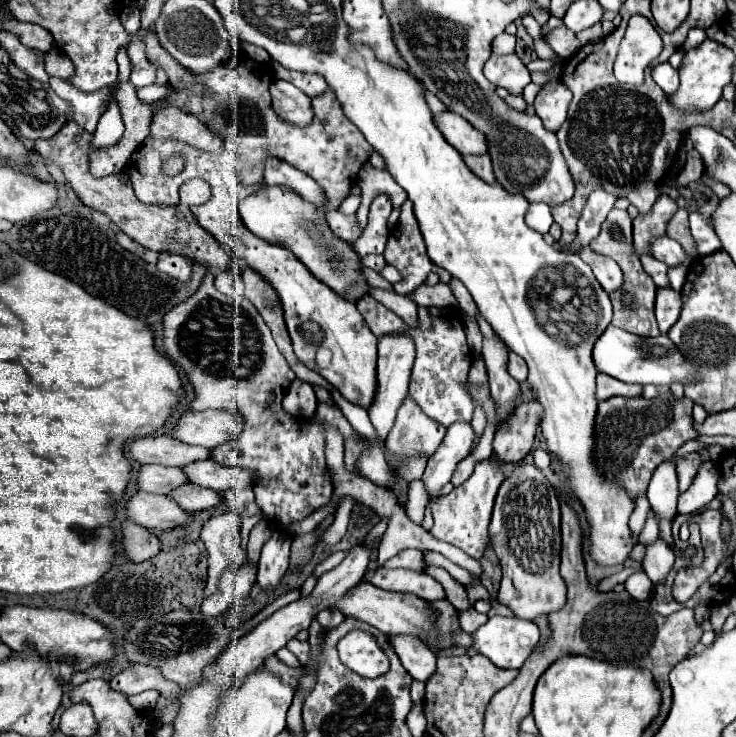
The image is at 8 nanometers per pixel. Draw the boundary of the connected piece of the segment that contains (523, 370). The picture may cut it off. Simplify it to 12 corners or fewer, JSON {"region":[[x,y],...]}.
{"region":[[510,353],[508,371],[520,383],[528,377],[526,361]]}

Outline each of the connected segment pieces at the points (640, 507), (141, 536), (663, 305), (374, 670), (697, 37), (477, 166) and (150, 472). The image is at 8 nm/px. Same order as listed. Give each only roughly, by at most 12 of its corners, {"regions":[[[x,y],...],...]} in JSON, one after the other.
{"regions":[[[646,497],[636,499],[630,529],[638,535],[650,511]],[[124,523],[126,555],[136,563],[162,551],[156,533]],[[672,287],[656,293],[660,333],[678,321],[682,295]],[[350,631],[338,643],[340,661],[362,677],[390,669],[368,631]],[[700,27],[688,31],[684,51],[700,45],[706,31]],[[466,155],[464,163],[476,177],[496,183],[488,155]],[[144,465],[140,491],[168,495],[190,483],[180,467]]]}

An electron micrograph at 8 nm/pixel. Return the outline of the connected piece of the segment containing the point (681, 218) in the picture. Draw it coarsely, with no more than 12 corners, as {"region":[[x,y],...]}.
{"region":[[688,211],[674,213],[666,233],[676,239],[688,255],[698,257],[688,229]]}

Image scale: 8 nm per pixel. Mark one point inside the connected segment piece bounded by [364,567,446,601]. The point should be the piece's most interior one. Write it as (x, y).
(422, 584)

